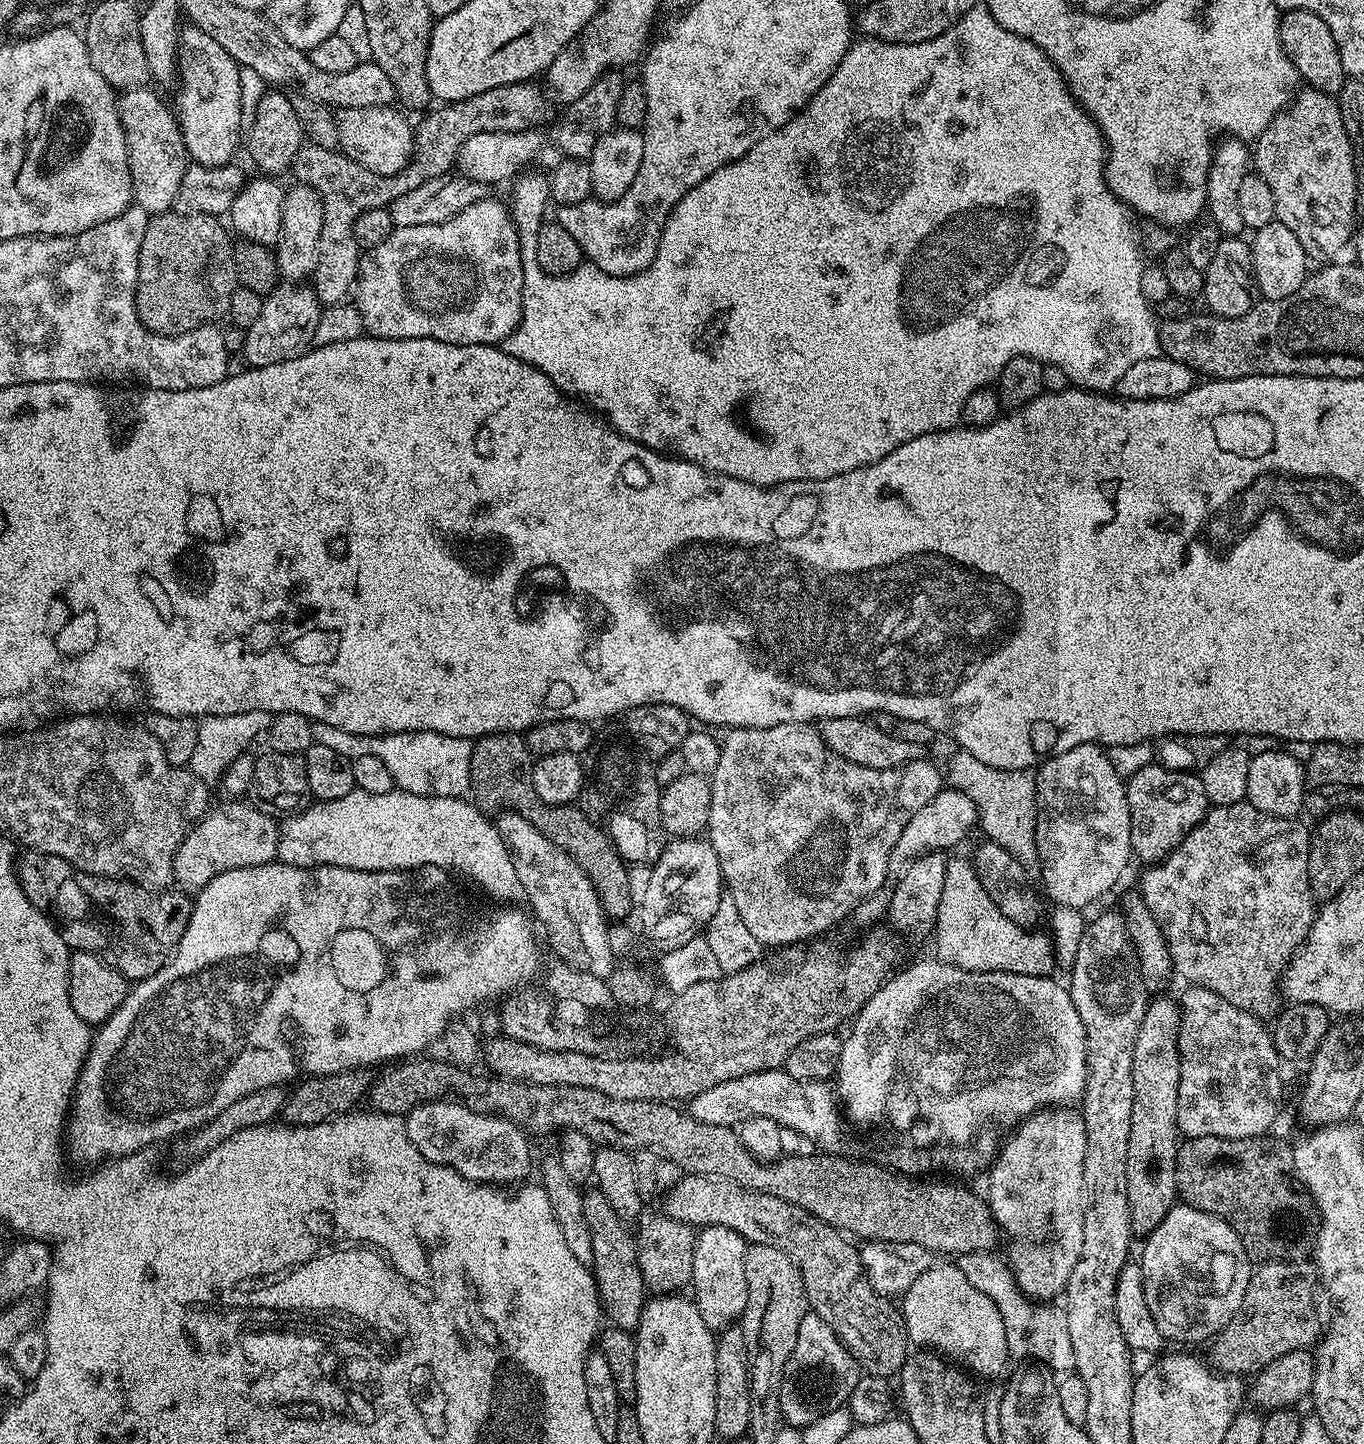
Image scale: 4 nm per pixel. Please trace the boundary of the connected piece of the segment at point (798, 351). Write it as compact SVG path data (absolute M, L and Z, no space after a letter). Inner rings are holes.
M977 2L974 7L950 30L938 34L938 38L926 42L914 42L913 44L895 44L885 40L873 40L871 38L857 39L846 50L842 62L826 78L822 90L810 98L805 108L801 108L784 127L777 132L771 132L764 136L762 142L758 142L742 158L733 160L731 164L714 170L714 174L707 176L694 190L690 190L672 208L668 216L666 226L662 230L662 238L658 242L658 254L654 254L654 262L646 270L642 270L633 276L611 276L598 266L587 262L581 262L569 276L551 276L538 266L536 261L536 242L534 239L534 223L532 224L532 208L544 208L550 204L549 177L540 172L525 171L515 177L512 188L512 200L510 199L510 211L512 220L520 229L520 243L524 254L524 277L522 278L522 318L518 326L508 335L502 345L505 352L516 356L523 364L534 366L542 370L551 378L556 387L569 397L585 396L588 399L587 407L595 410L603 419L607 420L617 432L626 438L645 444L648 448L655 448L657 452L675 454L681 460L689 460L698 466L702 466L708 472L714 472L717 476L729 476L739 478L759 488L773 488L776 484L786 482L798 482L799 480L825 480L838 474L846 474L850 470L858 470L862 466L870 466L886 454L890 454L899 444L905 444L908 440L918 438L922 434L931 432L943 432L944 429L953 427L959 421L962 414L962 406L966 406L966 398L974 394L974 390L989 387L1000 376L1002 366L1010 362L1010 358L1029 356L1039 360L1045 366L1057 368L1065 376L1069 385L1084 388L1088 392L1107 393L1115 389L1118 378L1126 374L1129 366L1134 362L1142 362L1142 358L1154 358L1161 355L1160 350L1160 326L1153 305L1142 296L1141 279L1145 267L1145 261L1141 257L1140 242L1138 239L1138 228L1134 223L1133 213L1127 204L1124 204L1108 188L1104 177L1104 162L1106 149L1104 137L1100 135L1100 128L1095 120L1084 111L1078 104L1068 84L1059 70L1054 66L1052 57L1048 56L1034 42L1006 30L1002 25L988 13L987 3ZM740 403L746 403L747 418L755 418L761 423L761 431L768 440L762 442L759 437L748 437L747 431L733 419L736 407Z

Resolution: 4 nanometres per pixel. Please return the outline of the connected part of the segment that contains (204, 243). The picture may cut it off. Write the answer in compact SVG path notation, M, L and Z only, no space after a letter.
M169 210L166 212L162 212L156 215L153 215L151 219L149 219L148 225L146 226L146 234L142 238L142 250L138 254L138 282L136 283L136 309L138 310L138 314L140 315L140 321L147 326L151 332L157 332L160 336L177 336L178 334L186 334L190 330L194 330L198 326L202 326L203 324L211 324L213 322L219 321L219 316L222 318L227 317L229 315L229 308L231 306L231 296L234 294L236 288L238 287L236 282L236 271L234 270L234 254L232 253L232 246L234 243L233 237L230 235L229 229L227 227L224 228L220 225L221 221L217 219L215 216L203 216L202 214L182 214L181 212L177 212L175 210Z

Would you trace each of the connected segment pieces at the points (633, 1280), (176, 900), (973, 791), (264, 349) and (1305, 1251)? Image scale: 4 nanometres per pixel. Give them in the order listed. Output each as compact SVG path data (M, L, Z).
M597 1190L584 1192L582 1214L590 1230L590 1243L594 1249L590 1269L596 1279L596 1293L600 1299L600 1311L603 1319L612 1326L635 1326L642 1318L646 1303L646 1289L642 1270L638 1266L636 1237L629 1225L614 1214L613 1207L604 1194Z
M31 850L17 859L16 877L26 898L51 918L69 949L102 958L129 982L158 974L190 926L194 900L184 890L153 890L130 880L92 876L54 854Z
M953 751L953 756L948 760L948 772L946 768L946 784L947 787L958 790L962 794L966 794L966 798L970 798L970 802L974 802L976 807L976 819L978 821L979 831L984 831L983 834L987 839L993 840L998 846L1002 846L1010 854L1014 854L1014 858L1018 858L1018 862L1030 874L1037 871L1040 859L1038 858L1038 850L1036 849L1036 773L1035 771L1023 768L1022 770L998 770L994 766L986 766L986 762L978 762L978 758L974 758L974 754L969 752Z
M288 282L263 297L258 318L242 332L244 364L249 368L274 366L274 362L290 362L313 347L314 329L322 311L315 287L300 282Z
M1276 1134L1254 1138L1185 1139L1177 1150L1177 1194L1183 1203L1222 1218L1238 1234L1249 1260L1256 1264L1270 1262L1304 1262L1313 1255L1316 1242L1317 1217L1312 1197L1294 1175L1293 1145L1279 1140Z

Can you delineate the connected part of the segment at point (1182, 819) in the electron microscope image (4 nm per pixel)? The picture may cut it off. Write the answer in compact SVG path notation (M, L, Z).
M1153 762L1138 774L1127 777L1126 798L1130 806L1130 846L1141 865L1151 866L1166 859L1202 822L1210 807L1201 777L1194 772L1166 770Z

